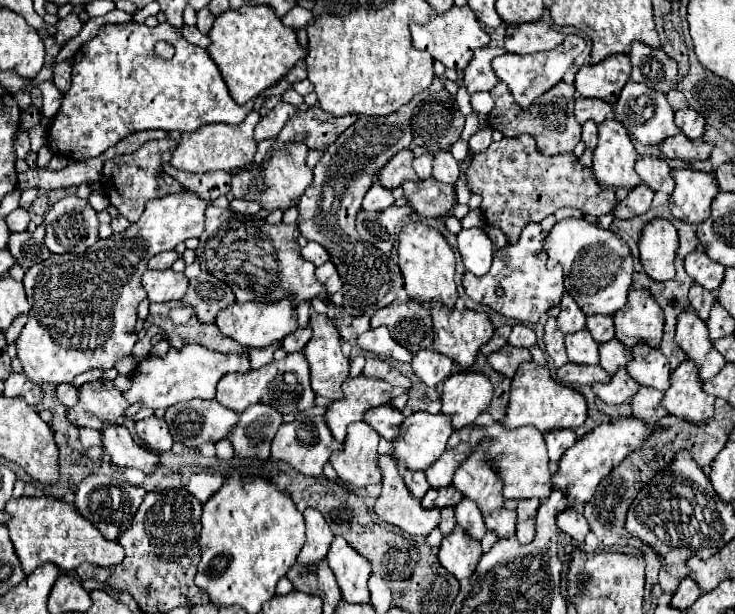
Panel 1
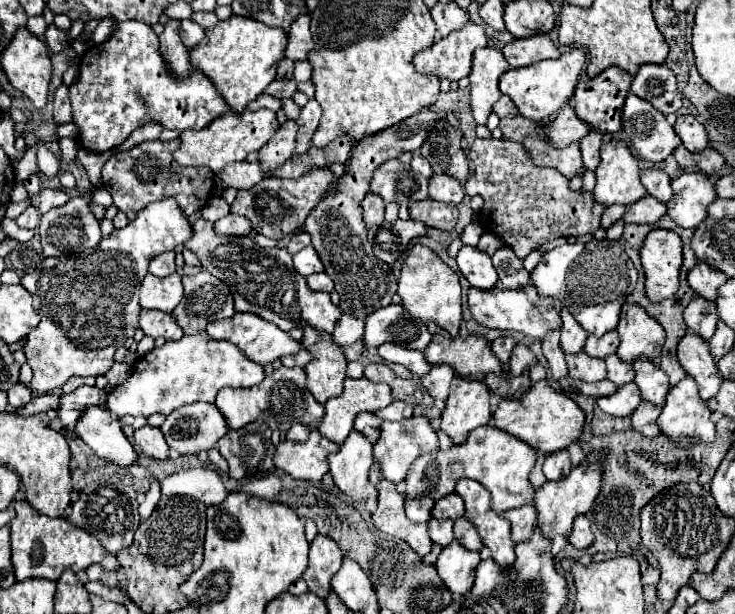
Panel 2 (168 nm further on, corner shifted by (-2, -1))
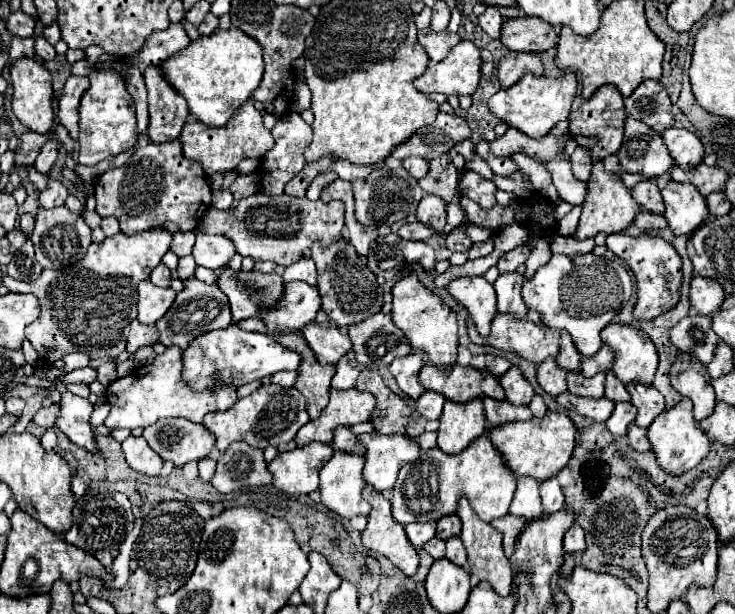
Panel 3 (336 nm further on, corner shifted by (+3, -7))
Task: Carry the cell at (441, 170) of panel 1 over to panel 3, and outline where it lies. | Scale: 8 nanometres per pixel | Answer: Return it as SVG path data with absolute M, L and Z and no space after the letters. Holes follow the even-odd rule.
M426 194L420 204L416 218L424 224L432 224L438 232L444 232L446 226L446 202L436 194Z

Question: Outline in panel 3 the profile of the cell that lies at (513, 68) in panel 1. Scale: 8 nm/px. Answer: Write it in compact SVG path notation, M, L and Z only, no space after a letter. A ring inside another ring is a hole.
M566 72L560 78L550 78L550 76L532 76L526 74L524 78L520 78L514 86L510 88L502 88L498 90L490 100L488 100L488 108L506 124L518 128L520 132L524 132L530 138L542 138L544 134L548 134L560 120L566 120L570 114L570 106L572 100L576 96L576 74L574 72Z

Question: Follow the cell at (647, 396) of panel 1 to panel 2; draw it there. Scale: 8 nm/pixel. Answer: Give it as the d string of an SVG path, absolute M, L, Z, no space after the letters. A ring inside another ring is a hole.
M643 400L639 404L639 408L631 414L631 426L633 426L633 430L637 430L643 436L655 438L659 434L659 426L657 426L659 414L661 414L661 408L657 408L651 402Z

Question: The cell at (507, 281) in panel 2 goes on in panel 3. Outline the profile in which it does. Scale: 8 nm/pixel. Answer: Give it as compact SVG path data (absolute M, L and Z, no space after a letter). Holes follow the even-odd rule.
M506 272L500 274L494 282L496 288L496 296L498 296L498 310L500 312L510 312L516 318L524 318L526 316L526 304L520 296L520 288L522 288L524 278L518 272Z

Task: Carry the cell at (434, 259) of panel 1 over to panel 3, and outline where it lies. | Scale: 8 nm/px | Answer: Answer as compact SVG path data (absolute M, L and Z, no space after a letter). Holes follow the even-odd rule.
M410 272L408 276L400 278L392 286L392 320L398 324L398 328L408 336L414 350L424 350L428 354L428 364L446 366L456 362L456 346L458 346L458 320L456 312L452 312L440 296L436 296L432 290L428 290L416 276L416 272Z

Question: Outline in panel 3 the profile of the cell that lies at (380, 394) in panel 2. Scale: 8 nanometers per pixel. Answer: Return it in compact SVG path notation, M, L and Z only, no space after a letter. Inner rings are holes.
M356 388L350 390L330 390L330 402L322 410L320 418L304 424L296 434L296 444L304 446L312 440L332 444L334 430L338 426L352 426L358 422L366 422L372 416L376 398L370 392L360 392Z

